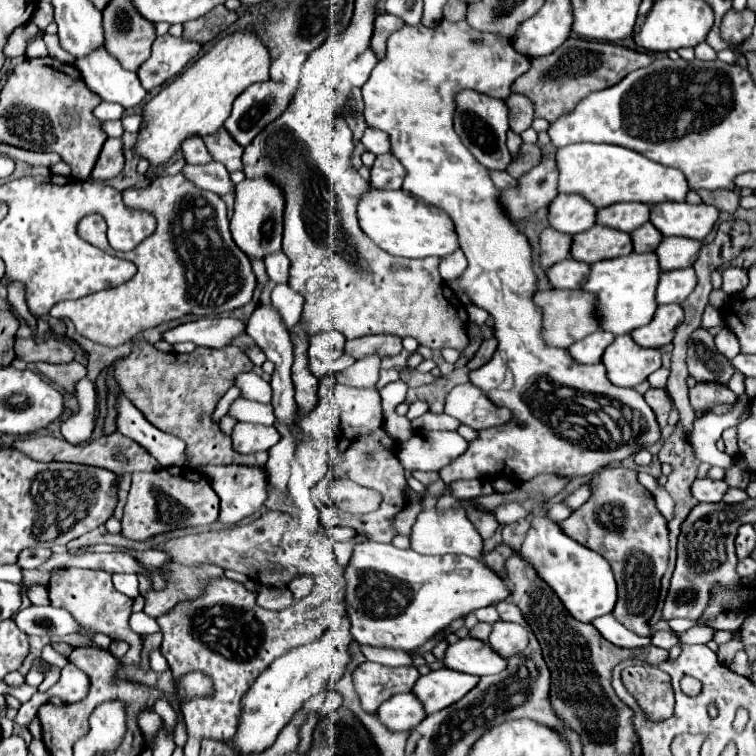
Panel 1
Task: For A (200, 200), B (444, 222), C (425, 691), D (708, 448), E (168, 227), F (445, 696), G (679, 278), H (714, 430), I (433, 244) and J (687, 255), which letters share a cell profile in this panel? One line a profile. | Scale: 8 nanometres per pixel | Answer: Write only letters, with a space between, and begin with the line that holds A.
A E
B I
C F
D H
G
J

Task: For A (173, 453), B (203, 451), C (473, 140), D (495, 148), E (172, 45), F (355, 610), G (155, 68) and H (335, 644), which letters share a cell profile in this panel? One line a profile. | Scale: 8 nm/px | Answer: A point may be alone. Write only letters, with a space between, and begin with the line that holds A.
A
B
C D
E G
F
H

